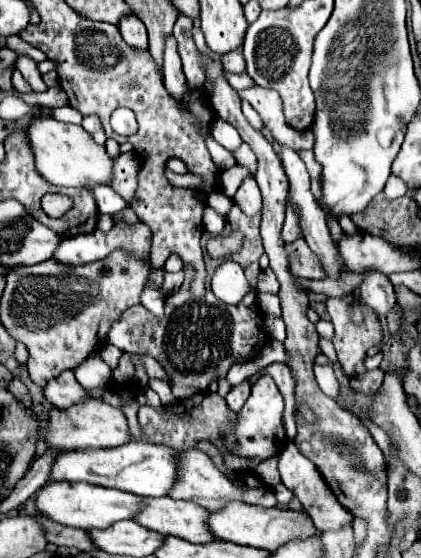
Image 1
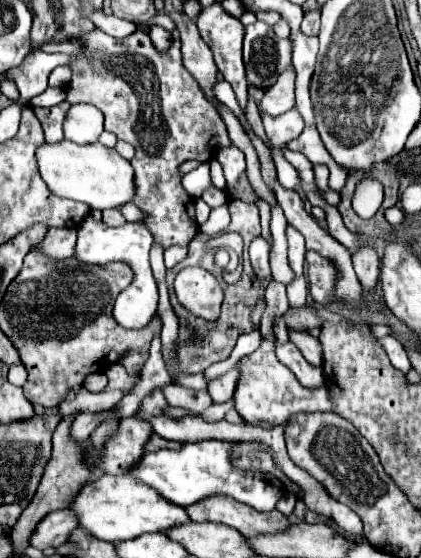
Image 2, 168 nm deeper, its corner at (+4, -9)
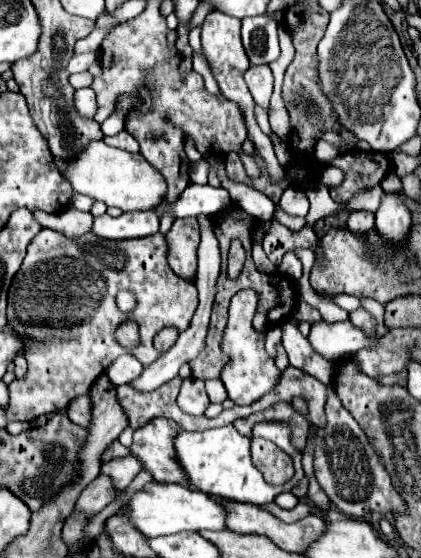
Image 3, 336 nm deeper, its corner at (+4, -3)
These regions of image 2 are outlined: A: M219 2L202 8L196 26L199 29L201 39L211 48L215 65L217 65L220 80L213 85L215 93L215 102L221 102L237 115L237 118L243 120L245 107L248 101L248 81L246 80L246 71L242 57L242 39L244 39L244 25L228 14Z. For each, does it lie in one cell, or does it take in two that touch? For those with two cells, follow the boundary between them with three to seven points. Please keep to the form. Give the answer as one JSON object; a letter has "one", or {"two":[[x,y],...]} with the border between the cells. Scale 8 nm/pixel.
{"A":{"two":[[220,79],[225,80],[231,87],[243,116]]}}

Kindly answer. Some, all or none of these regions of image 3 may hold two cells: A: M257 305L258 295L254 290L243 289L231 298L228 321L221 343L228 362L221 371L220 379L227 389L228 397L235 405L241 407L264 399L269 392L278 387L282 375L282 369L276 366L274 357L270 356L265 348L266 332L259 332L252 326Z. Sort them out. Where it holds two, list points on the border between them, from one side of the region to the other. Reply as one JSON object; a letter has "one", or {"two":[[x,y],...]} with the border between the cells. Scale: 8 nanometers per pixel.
{"A":"one"}

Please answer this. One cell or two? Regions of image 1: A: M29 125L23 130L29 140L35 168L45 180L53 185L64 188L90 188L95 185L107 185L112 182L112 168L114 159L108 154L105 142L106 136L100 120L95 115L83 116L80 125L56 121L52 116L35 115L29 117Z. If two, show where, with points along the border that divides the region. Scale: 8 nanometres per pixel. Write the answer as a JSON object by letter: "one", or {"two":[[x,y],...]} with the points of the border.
{"A":{"two":[[80,124],[98,144],[104,145]]}}

